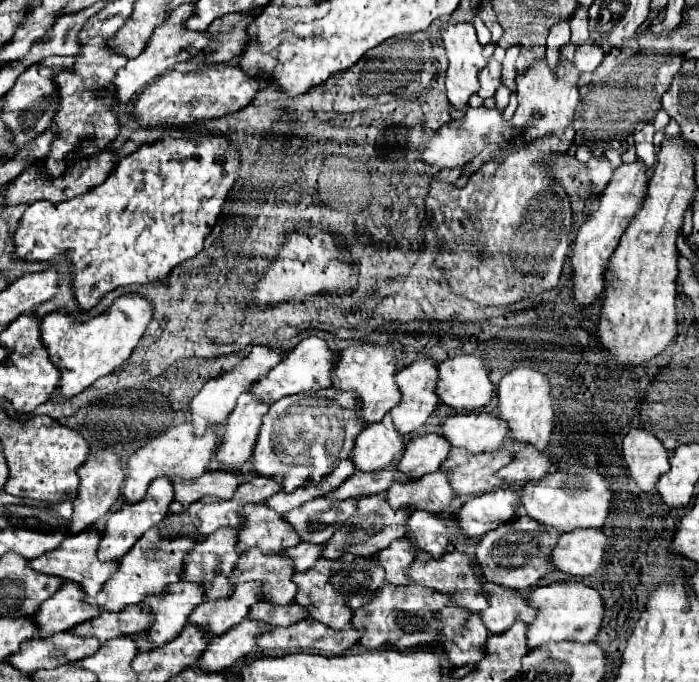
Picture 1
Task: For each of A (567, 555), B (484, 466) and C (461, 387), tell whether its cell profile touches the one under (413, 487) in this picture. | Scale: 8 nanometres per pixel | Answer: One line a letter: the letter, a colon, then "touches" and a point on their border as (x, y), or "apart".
A: apart
B: touches (448, 480)
C: apart

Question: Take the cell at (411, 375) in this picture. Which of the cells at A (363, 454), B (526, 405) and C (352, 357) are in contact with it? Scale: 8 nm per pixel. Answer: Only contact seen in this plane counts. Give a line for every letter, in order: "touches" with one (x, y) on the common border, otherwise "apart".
A: touches (396, 427)
B: apart
C: touches (400, 392)

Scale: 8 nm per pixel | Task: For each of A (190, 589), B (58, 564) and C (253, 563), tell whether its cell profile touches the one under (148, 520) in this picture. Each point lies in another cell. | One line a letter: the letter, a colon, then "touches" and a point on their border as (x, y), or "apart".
A: apart
B: touches (97, 553)
C: apart

